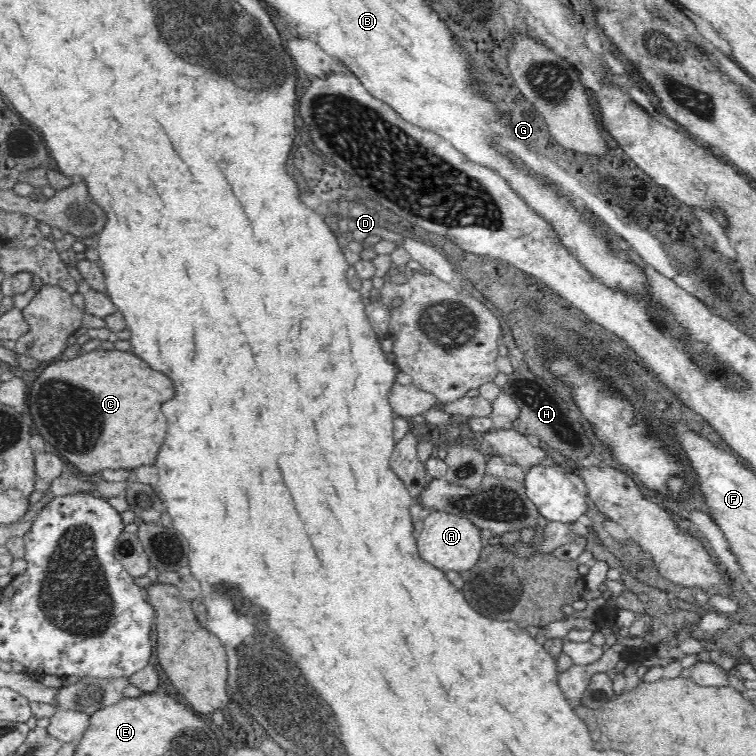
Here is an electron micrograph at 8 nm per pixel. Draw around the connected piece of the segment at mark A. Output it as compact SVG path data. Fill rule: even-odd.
M431 508L430 514L422 520L422 531L417 537L417 548L424 560L438 566L440 570L445 572L455 570L461 573L472 568L480 557L483 548L480 531L481 529L464 515Z

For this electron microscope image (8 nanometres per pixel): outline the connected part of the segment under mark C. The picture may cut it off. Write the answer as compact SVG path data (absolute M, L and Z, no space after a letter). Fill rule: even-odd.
M92 350L92 352L82 352L76 358L62 360L61 358L55 358L50 361L50 364L42 370L41 374L32 384L30 384L30 390L27 391L25 397L26 406L24 407L32 415L33 426L35 426L37 432L45 440L49 449L52 449L56 454L60 454L60 457L66 462L67 465L74 468L74 464L84 470L84 472L92 472L92 470L109 469L131 469L133 470L140 464L153 464L154 458L156 458L156 452L160 448L160 442L164 438L164 432L166 432L166 418L160 410L160 398L164 402L164 398L172 398L172 382L162 376L160 372L148 368L148 364L144 362L140 357L137 357L133 352L121 352L120 350Z

